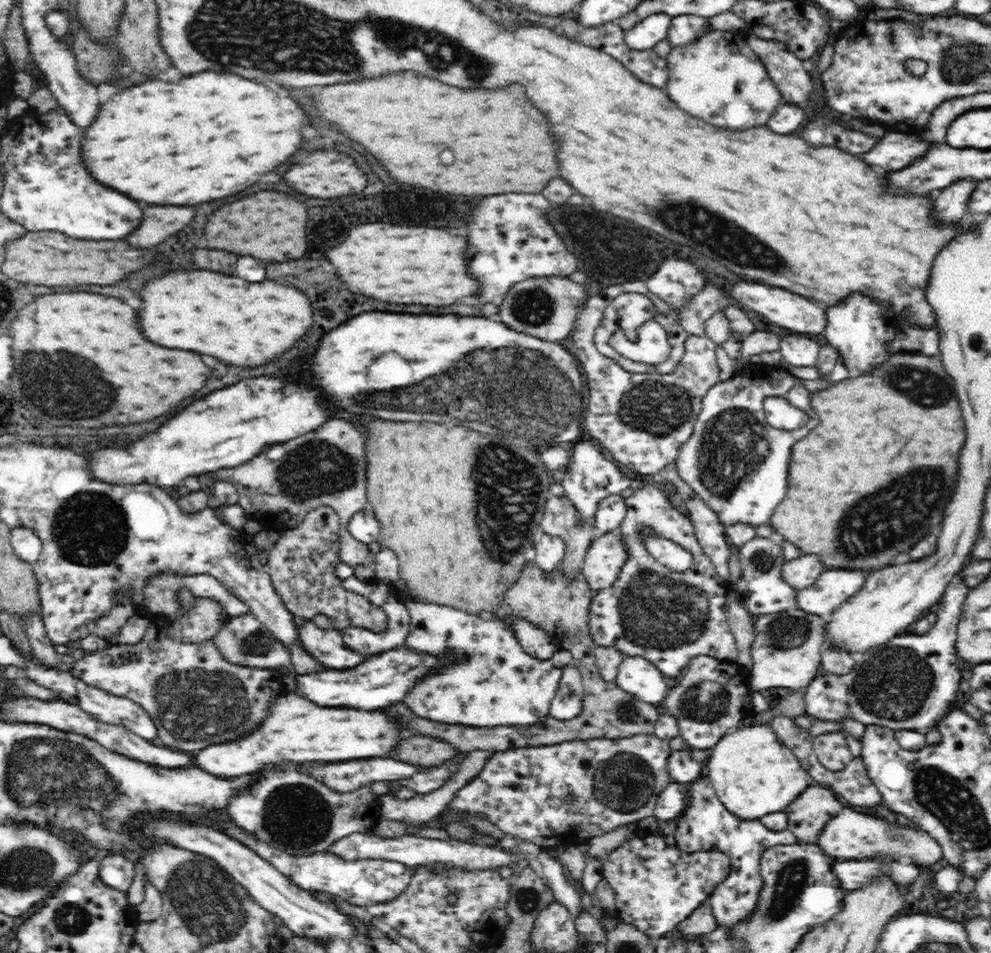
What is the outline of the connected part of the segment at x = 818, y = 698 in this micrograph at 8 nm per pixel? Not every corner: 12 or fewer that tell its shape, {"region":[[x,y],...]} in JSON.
{"region":[[958,571],[926,634],[854,655],[802,689],[820,721],[922,734],[965,687]]}

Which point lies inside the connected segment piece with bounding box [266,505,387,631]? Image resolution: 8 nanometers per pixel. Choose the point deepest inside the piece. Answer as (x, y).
(303, 563)

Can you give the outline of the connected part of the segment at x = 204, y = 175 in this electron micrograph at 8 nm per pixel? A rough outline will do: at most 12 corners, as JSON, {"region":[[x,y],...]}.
{"region":[[240,76],[104,102],[88,174],[192,206],[274,170],[302,110]]}

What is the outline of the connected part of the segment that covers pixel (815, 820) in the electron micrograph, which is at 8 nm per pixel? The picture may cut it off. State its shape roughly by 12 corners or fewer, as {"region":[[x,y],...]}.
{"region":[[812,783],[784,808],[787,829],[816,844],[844,804]]}

